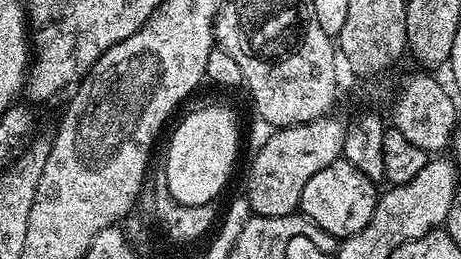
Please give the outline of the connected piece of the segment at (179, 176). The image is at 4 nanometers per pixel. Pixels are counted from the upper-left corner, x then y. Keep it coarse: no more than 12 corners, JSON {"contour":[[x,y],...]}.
{"contour":[[193,110],[163,177],[183,205],[217,200],[237,162],[237,118]]}

